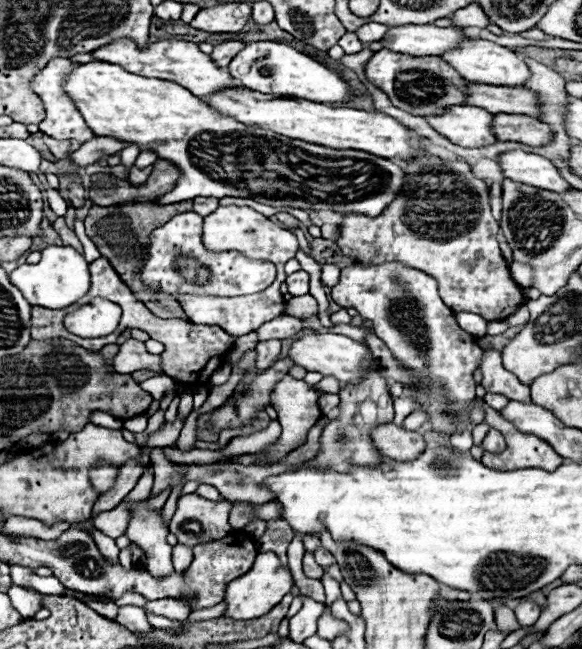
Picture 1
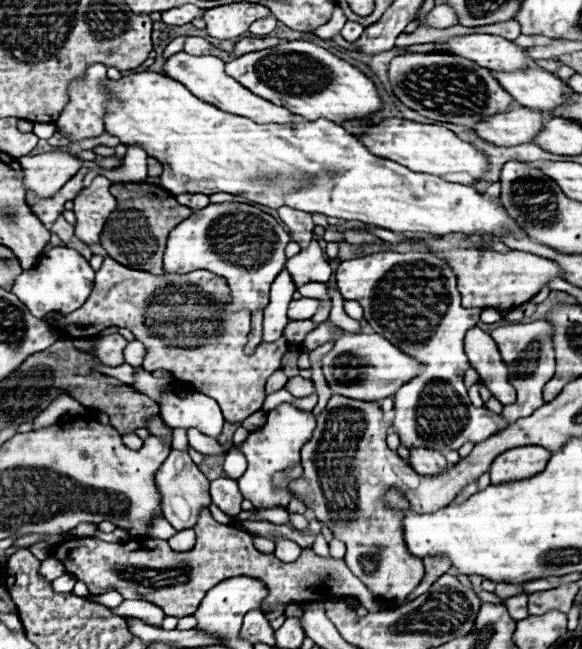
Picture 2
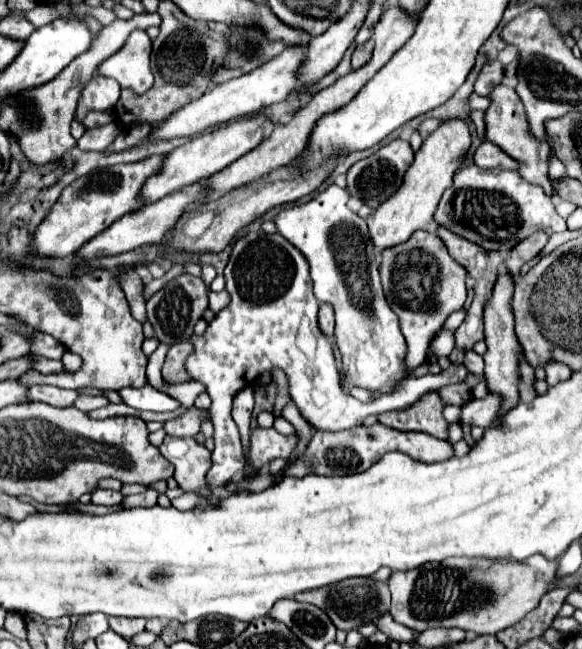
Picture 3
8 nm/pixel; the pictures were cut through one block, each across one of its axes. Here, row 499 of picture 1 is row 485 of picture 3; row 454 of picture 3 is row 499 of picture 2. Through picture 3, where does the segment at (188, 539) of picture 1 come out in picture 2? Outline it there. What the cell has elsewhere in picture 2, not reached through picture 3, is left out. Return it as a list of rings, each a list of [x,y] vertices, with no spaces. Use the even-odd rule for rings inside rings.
[[[172,450],[166,462],[160,466],[156,472],[156,484],[162,494],[162,506],[164,506],[164,518],[170,522],[178,532],[194,528],[200,516],[202,508],[210,506],[210,494],[208,494],[208,484],[210,480],[198,470],[198,466],[192,462],[188,452]]]

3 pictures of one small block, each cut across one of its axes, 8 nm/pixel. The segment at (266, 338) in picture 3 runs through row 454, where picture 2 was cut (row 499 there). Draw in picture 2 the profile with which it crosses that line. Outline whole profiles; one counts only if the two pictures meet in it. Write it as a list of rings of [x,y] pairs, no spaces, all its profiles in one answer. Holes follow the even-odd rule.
[[[216,478],[212,480],[210,486],[210,494],[212,494],[212,502],[228,516],[236,516],[240,512],[240,504],[242,504],[242,494],[238,490],[238,482],[232,478]]]

